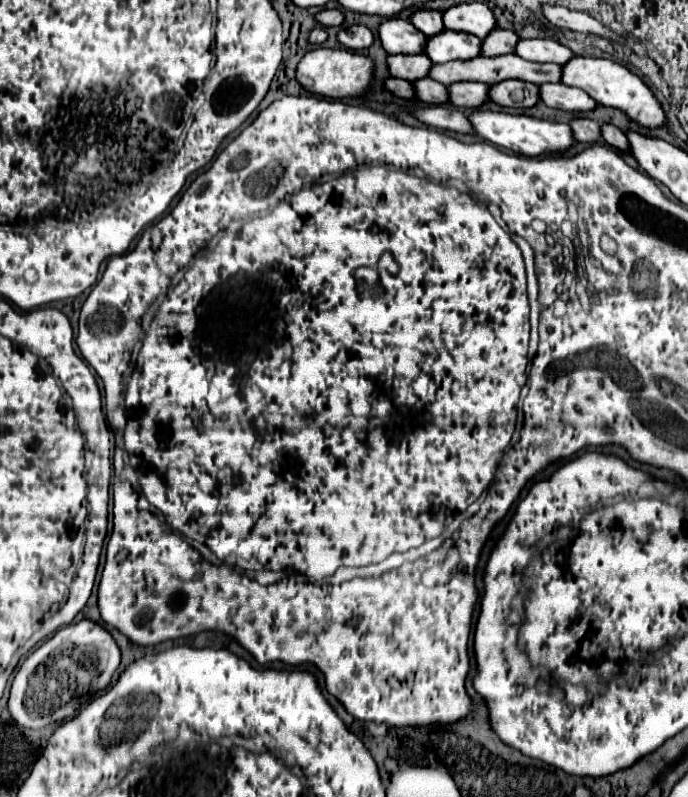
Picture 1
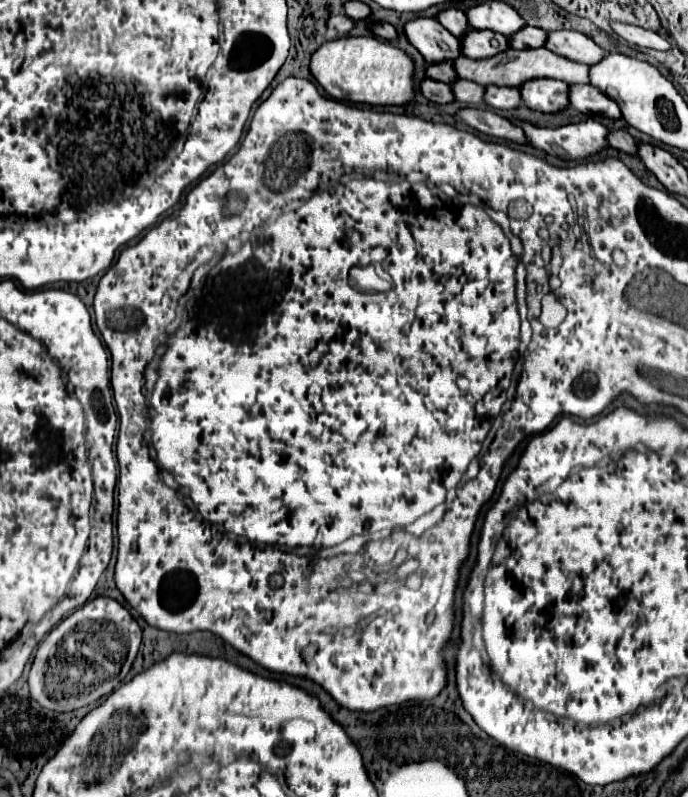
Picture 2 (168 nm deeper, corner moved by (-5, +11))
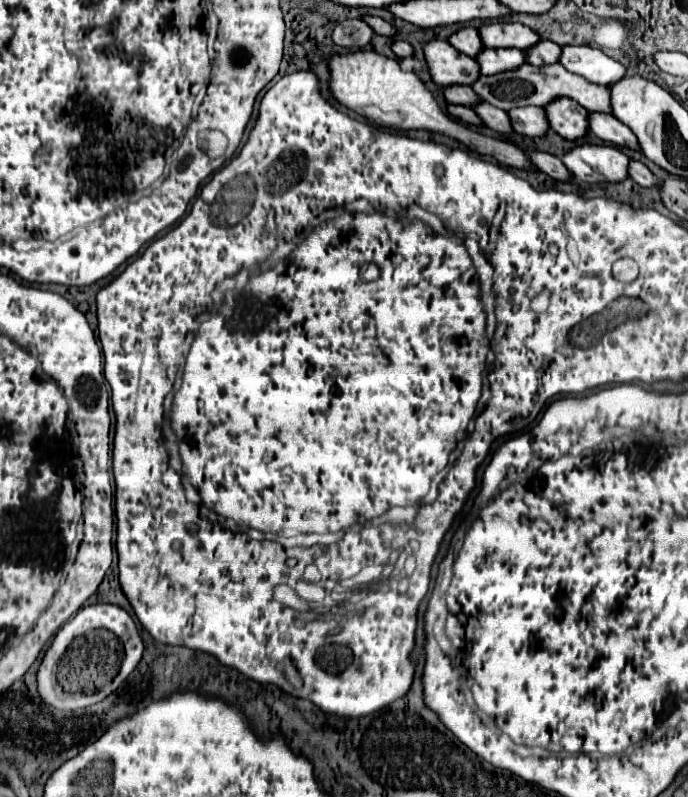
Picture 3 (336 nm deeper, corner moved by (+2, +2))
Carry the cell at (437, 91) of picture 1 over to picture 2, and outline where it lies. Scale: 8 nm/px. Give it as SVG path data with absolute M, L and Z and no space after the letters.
M459 79L459 81L451 83L451 89L453 89L457 101L461 101L465 105L471 105L471 107L473 105L481 107L483 105L483 85L467 81L467 79Z

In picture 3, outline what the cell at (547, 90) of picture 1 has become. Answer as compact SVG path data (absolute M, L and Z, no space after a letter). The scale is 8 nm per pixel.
M590 112L590 132L594 136L598 136L600 140L610 142L614 146L624 146L624 148L640 150L638 140L632 134L632 130L626 124L622 124L618 118L614 118L614 116Z

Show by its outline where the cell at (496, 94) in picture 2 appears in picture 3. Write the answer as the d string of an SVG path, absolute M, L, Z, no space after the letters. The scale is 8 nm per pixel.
M524 106L524 108L514 108L508 114L510 114L512 126L518 134L524 134L530 138L544 138L550 132L544 108Z

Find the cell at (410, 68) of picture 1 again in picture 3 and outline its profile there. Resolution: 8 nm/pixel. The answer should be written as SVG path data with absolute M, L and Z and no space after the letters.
M450 86L444 88L444 98L450 104L460 104L460 106L468 106L474 108L482 102L482 98L478 94L474 94L474 90L470 86Z

